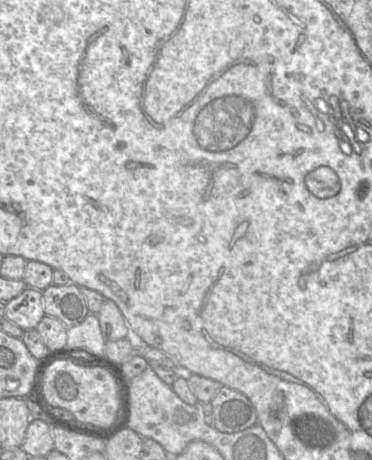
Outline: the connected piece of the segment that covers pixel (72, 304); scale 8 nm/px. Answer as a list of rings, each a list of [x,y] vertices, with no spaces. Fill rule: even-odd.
[[[74,283],[51,284],[42,292],[45,315],[58,318],[67,328],[81,323],[90,313],[86,298]]]

